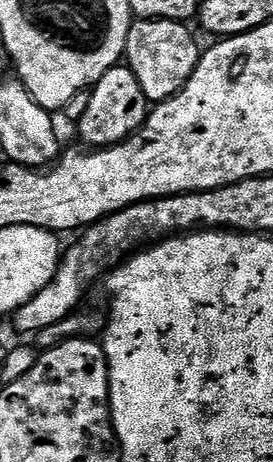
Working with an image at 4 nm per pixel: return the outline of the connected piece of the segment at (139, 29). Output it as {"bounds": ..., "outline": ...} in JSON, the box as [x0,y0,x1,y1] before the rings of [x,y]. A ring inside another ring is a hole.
{"bounds":[124,19,202,102],"outline":[[[134,19],[127,34],[124,63],[139,78],[143,94],[150,102],[160,102],[174,96],[191,78],[201,60],[202,45],[197,45],[188,23],[180,20]]]}

